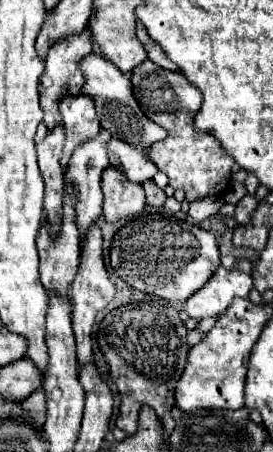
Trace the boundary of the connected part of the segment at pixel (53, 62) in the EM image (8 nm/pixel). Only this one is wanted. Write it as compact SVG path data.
M81 30L79 34L71 34L67 38L61 38L59 42L55 42L55 46L51 46L47 60L45 60L45 72L39 78L39 90L41 90L41 108L45 112L43 122L47 124L47 128L57 126L61 122L61 114L59 114L59 102L63 98L65 92L69 94L79 94L79 90L83 88L83 70L79 70L79 62L87 56L93 54L93 38L91 38L91 30Z

